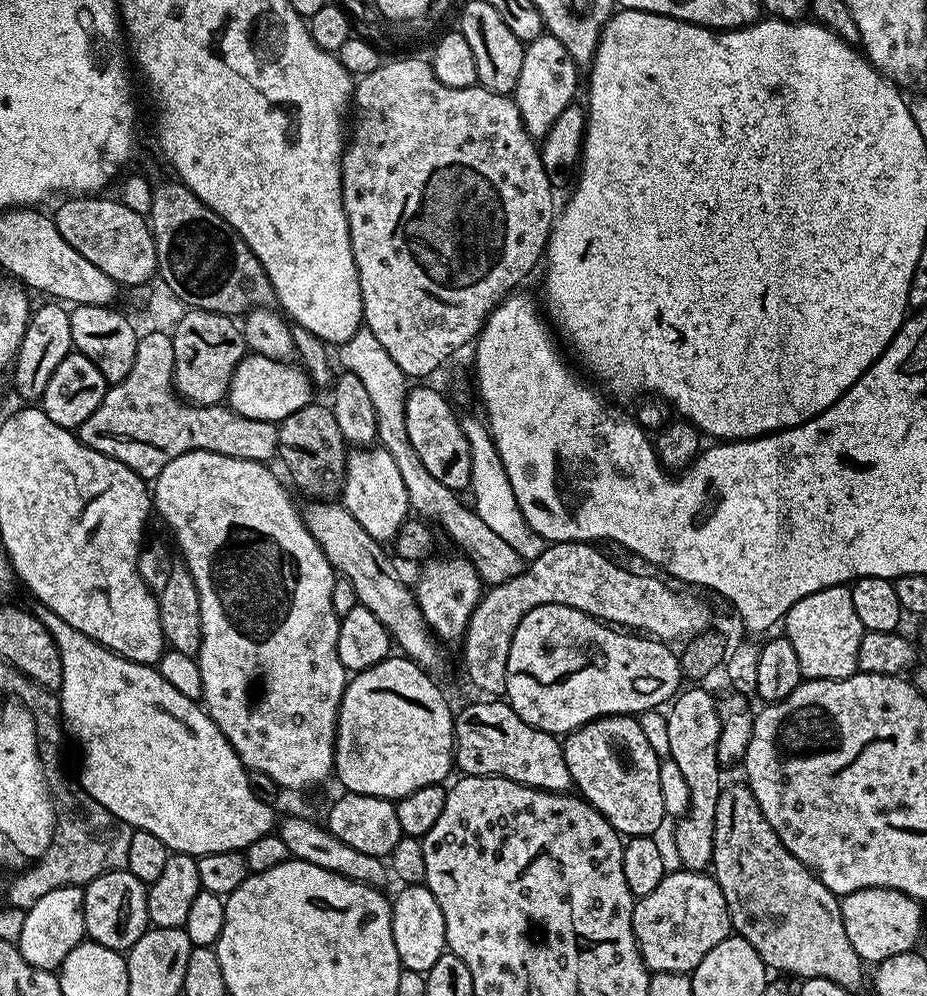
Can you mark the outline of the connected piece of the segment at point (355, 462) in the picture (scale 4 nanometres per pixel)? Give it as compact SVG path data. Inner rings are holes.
M369 446L356 448L347 453L345 462L345 478L342 491L342 503L350 514L378 541L395 541L400 535L400 528L409 519L410 509L406 482L402 482L402 474L394 463L394 458L384 448Z

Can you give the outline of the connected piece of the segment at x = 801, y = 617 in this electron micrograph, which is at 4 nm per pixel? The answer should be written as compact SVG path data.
M839 584L818 590L798 602L784 615L783 635L794 646L804 680L841 680L854 676L858 671L858 646L865 628L854 614L851 587Z

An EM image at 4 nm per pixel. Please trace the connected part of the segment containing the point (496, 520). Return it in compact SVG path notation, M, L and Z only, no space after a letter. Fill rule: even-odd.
M479 415L464 416L460 421L462 430L466 434L466 442L470 442L470 482L468 488L472 492L471 507L476 509L478 518L503 538L508 545L514 546L525 562L538 558L545 550L546 541L526 522L522 510L518 506L518 498L514 498L514 486L510 486L510 478L506 474L506 466L502 466L502 458L492 440L485 421Z

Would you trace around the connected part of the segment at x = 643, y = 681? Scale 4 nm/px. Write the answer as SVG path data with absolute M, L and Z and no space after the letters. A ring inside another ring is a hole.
M543 604L542 606L535 607L534 610L528 611L526 615L523 616L522 622L518 624L518 628L514 630L514 638L510 642L510 656L506 662L506 674L512 672L512 684L506 682L506 700L507 703L512 705L512 708L519 714L524 721L530 725L534 726L538 730L542 730L543 732L551 732L553 734L567 734L575 730L576 728L581 728L584 724L589 724L592 720L597 720L598 718L602 718L603 716L630 716L635 715L638 716L641 712L653 711L659 709L662 703L669 703L681 689L683 683L683 675L680 668L680 659L679 655L674 651L672 652L669 648L671 648L667 643L663 641L659 641L653 637L649 637L644 634L633 634L628 630L621 630L619 627L605 624L602 620L597 620L595 616L591 616L590 614L586 614L584 611L574 610L573 607L570 606L558 606L557 604Z

